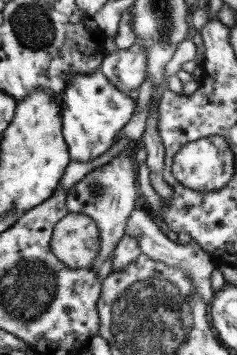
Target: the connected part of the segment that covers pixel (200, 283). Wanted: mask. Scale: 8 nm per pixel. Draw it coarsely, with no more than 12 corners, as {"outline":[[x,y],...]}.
{"outline":[[144,205],[126,234],[151,260],[183,269],[196,294],[214,301],[217,262],[197,240],[177,243]]}

